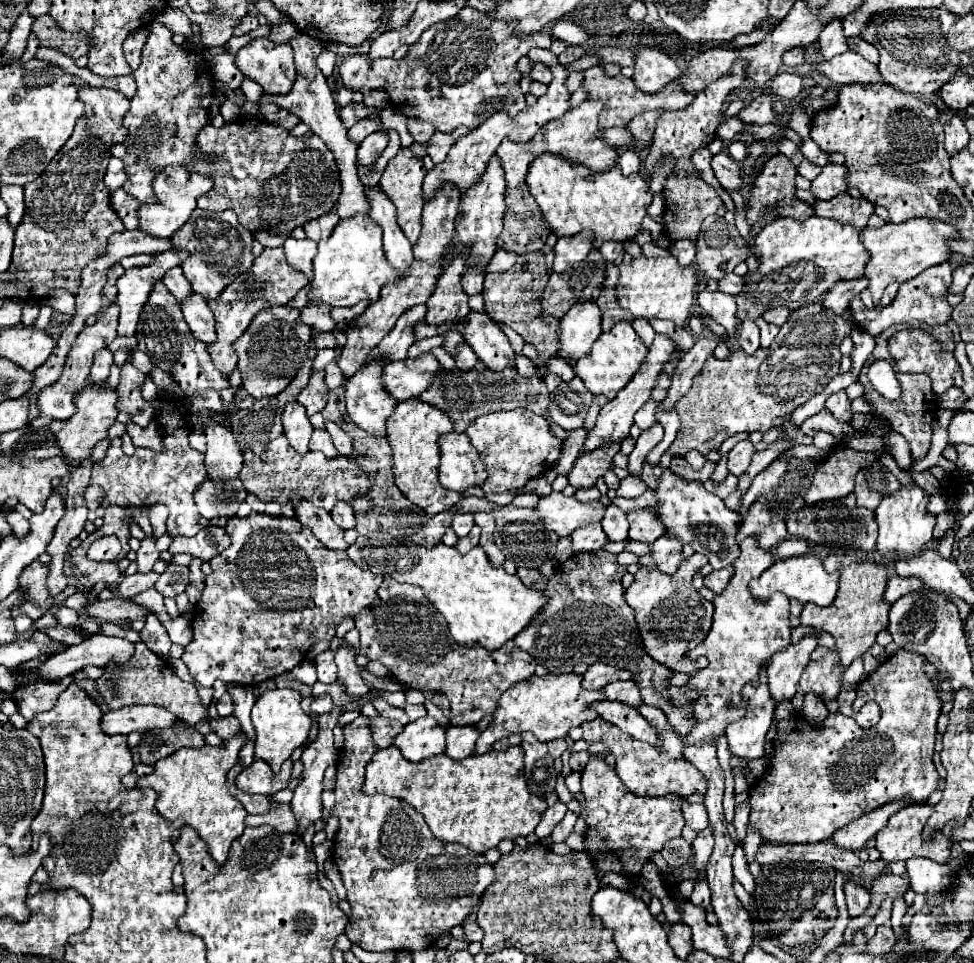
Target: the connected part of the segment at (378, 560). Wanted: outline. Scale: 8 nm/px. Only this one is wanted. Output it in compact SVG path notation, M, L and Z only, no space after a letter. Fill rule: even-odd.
M443 543L435 547L361 547L361 557L357 557L357 561L361 567L375 571L377 575L391 575L401 583L421 587L425 597L447 619L453 639L463 647L481 645L487 651L499 649L527 627L531 615L535 615L547 601L547 595L525 587L517 575L507 575L503 567L491 567L481 547L473 547L467 555L459 555L455 547Z

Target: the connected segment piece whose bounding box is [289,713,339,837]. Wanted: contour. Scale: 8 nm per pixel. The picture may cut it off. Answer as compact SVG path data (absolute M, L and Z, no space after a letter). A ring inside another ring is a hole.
M327 713L327 715L321 715L319 717L319 737L315 739L313 745L309 745L307 749L303 749L303 755L301 755L301 763L303 763L303 771L301 771L301 781L299 785L295 787L293 791L293 801L289 803L291 805L291 811L297 819L297 835L301 837L305 833L305 829L309 825L313 825L317 819L321 819L321 793L323 793L323 773L329 765L335 765L337 763L337 755L339 751L333 747L333 727L337 725L337 717L335 713Z

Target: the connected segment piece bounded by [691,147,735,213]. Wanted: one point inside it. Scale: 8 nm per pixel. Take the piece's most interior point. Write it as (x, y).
(700, 160)

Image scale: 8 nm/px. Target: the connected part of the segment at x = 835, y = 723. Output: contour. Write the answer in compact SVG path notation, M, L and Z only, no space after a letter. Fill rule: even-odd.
M901 649L859 683L853 709L859 711L867 701L875 701L881 707L881 719L871 729L859 727L853 717L845 717L841 713L829 713L819 725L797 721L801 719L797 715L777 725L771 767L751 785L749 791L749 825L761 833L763 841L819 843L829 839L829 835L833 835L839 827L845 827L849 821L855 821L861 815L871 813L891 801L909 797L911 805L927 803L927 797L937 789L939 781L939 773L935 771L931 757L935 751L935 725L941 713L941 701L937 697L935 683L923 673L923 661L923 655Z

